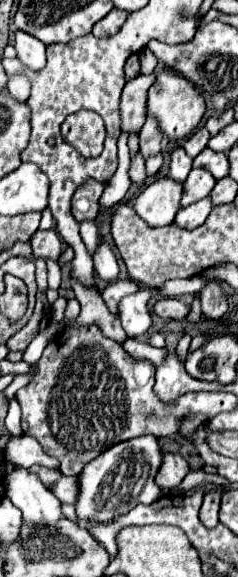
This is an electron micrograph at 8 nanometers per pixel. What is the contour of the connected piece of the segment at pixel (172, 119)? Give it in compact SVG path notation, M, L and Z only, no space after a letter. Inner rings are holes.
M163 70L163 72L159 72L155 84L149 90L147 112L159 120L161 132L169 140L177 142L177 140L187 138L199 126L199 122L205 114L205 100L201 96L201 92L197 92L197 88L193 88L193 84L189 84L189 80L185 80L183 76L177 76L177 72Z

